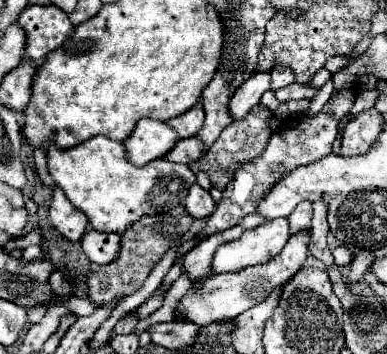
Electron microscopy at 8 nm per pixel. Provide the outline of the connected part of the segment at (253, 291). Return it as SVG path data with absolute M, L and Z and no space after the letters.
M309 233L293 235L287 241L287 245L283 247L283 251L271 263L263 263L263 267L247 267L247 271L239 271L239 273L231 273L231 275L211 275L203 283L193 285L189 289L189 293L177 303L175 319L191 321L195 325L207 325L213 321L223 321L223 319L241 315L243 311L247 311L253 305L267 299L267 295L275 287L287 283L287 279L291 279L291 275L295 275L305 265L305 259L309 255L307 245L309 245Z

